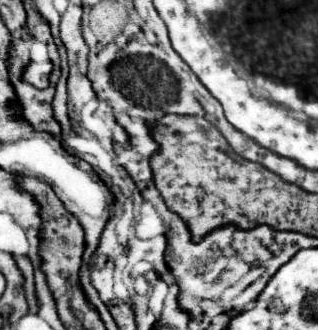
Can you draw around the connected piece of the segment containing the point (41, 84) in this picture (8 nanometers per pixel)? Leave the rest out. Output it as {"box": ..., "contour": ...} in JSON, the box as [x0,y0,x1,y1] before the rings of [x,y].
{"box":[22,61,52,89],"contour":[[[30,61],[28,67],[24,67],[24,75],[22,79],[38,89],[46,89],[48,87],[48,75],[52,71],[52,63],[50,61],[42,61],[42,63],[36,63],[36,61]]]}

